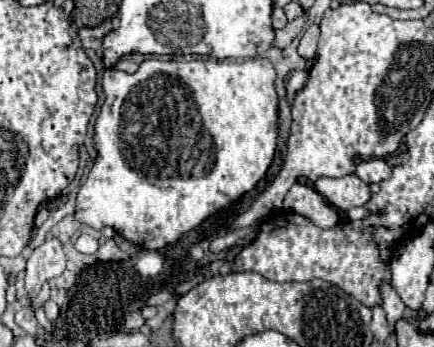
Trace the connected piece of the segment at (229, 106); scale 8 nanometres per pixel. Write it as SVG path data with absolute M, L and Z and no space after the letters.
M192 55L185 60L159 60L159 58L149 58L139 64L135 74L119 72L115 68L105 70L103 74L103 92L105 92L105 102L101 106L101 112L95 120L95 150L97 158L95 164L89 172L87 182L81 186L77 194L77 208L75 208L75 218L95 230L101 230L105 226L111 226L117 234L121 234L125 240L149 248L149 250L159 250L171 242L177 242L181 234L193 230L199 226L207 216L215 214L217 210L229 206L237 198L241 198L245 192L253 190L255 184L265 176L273 154L277 148L277 92L273 86L273 64L267 58L249 58L244 60L217 60L210 56Z

